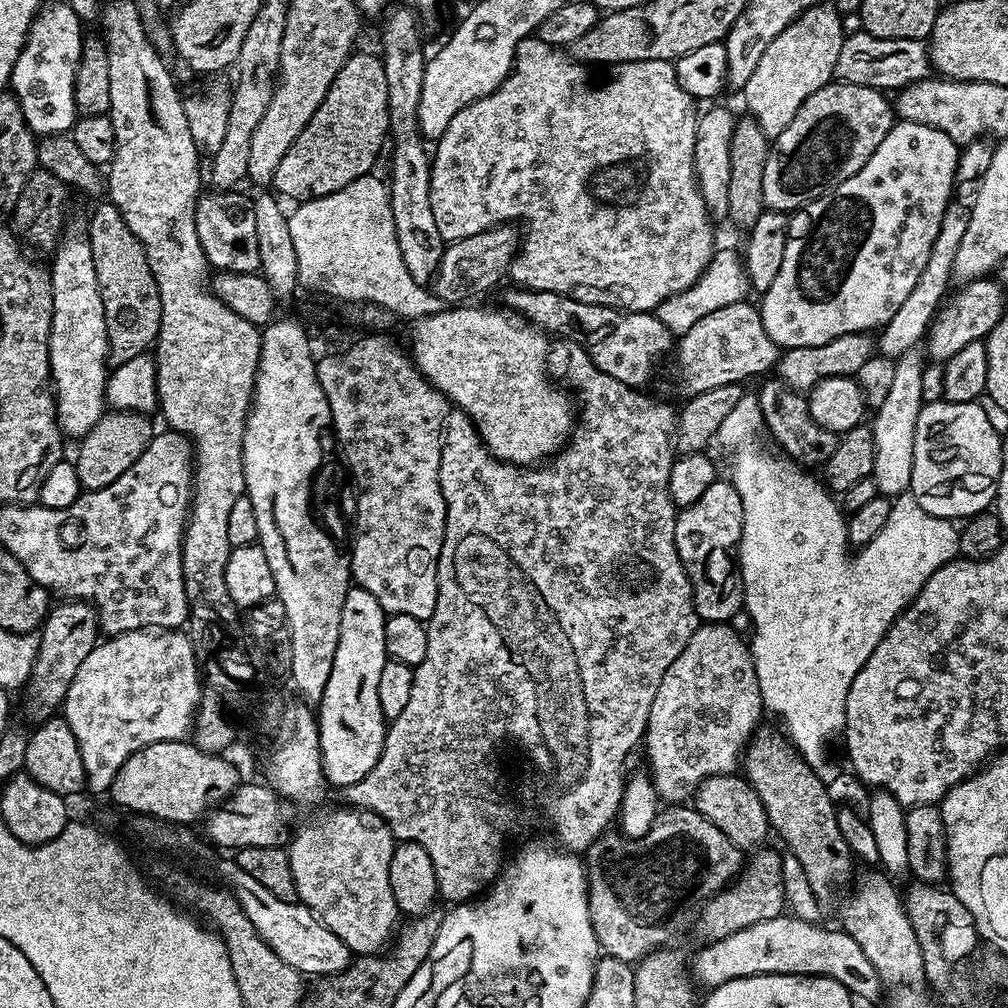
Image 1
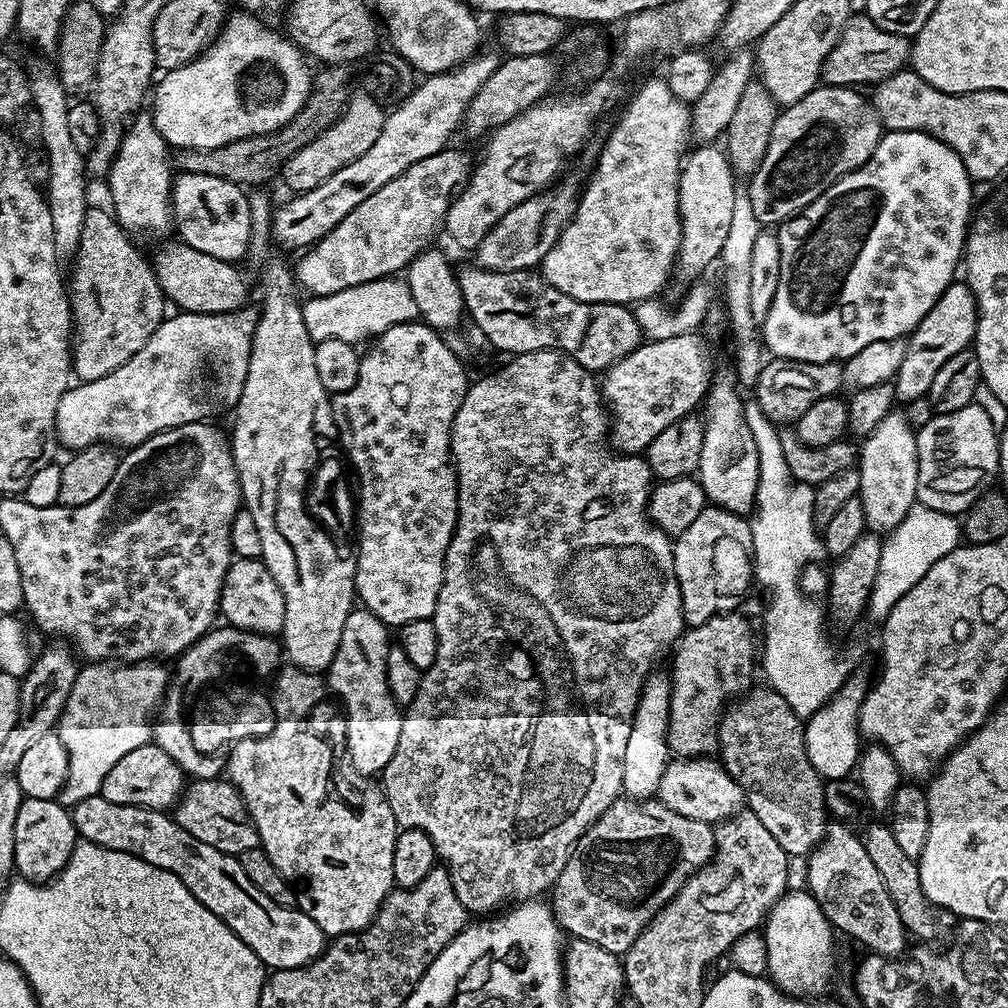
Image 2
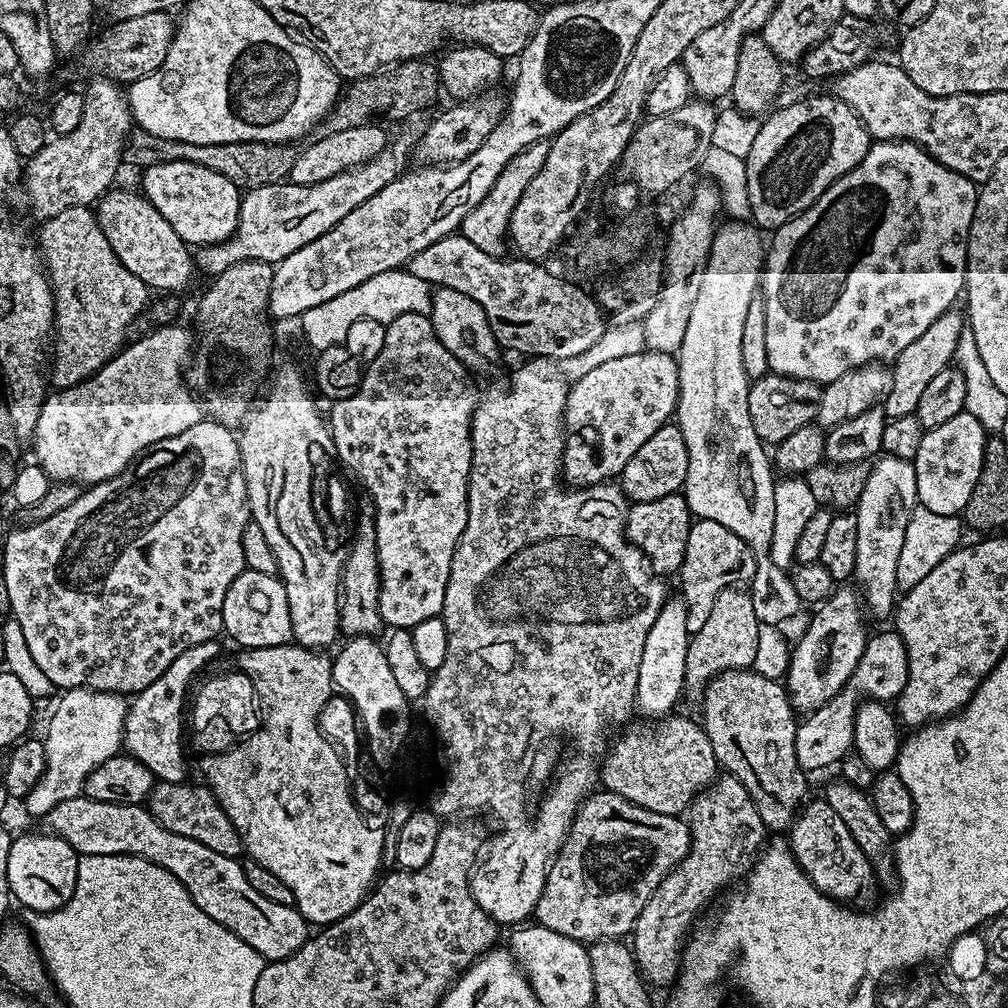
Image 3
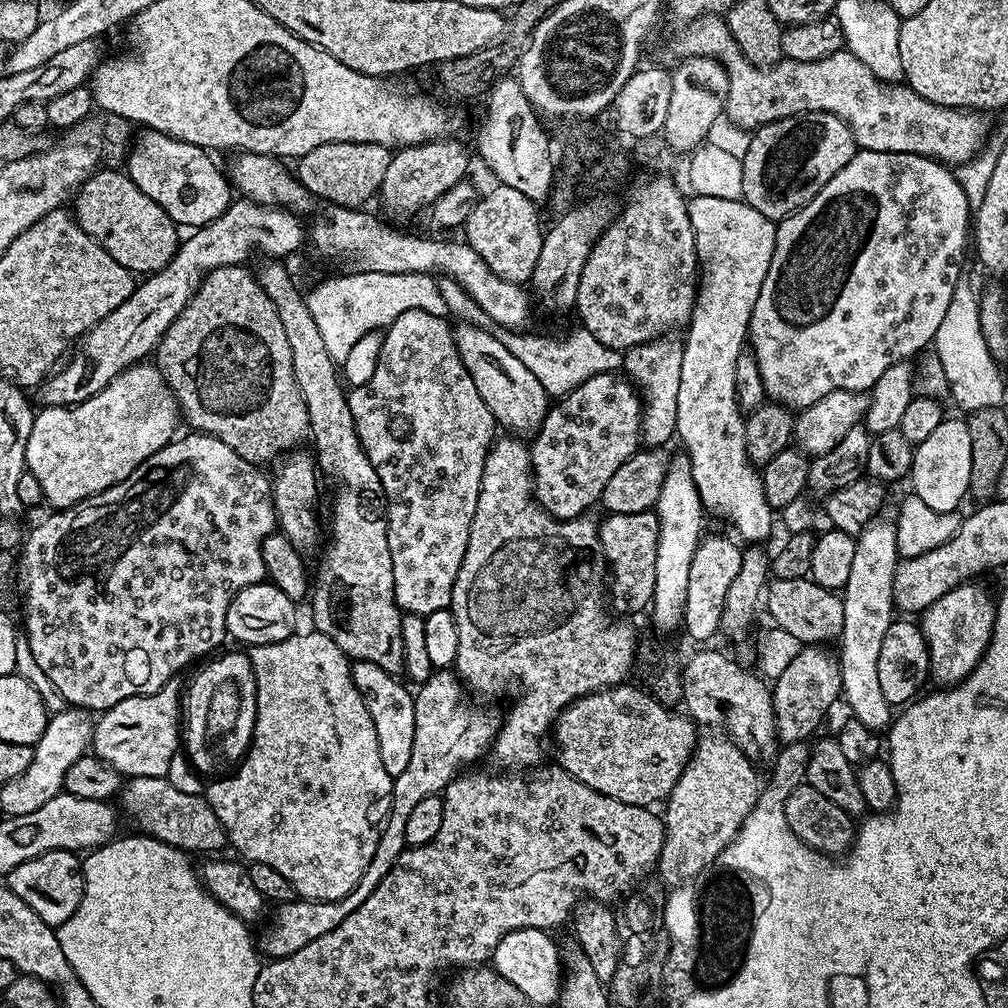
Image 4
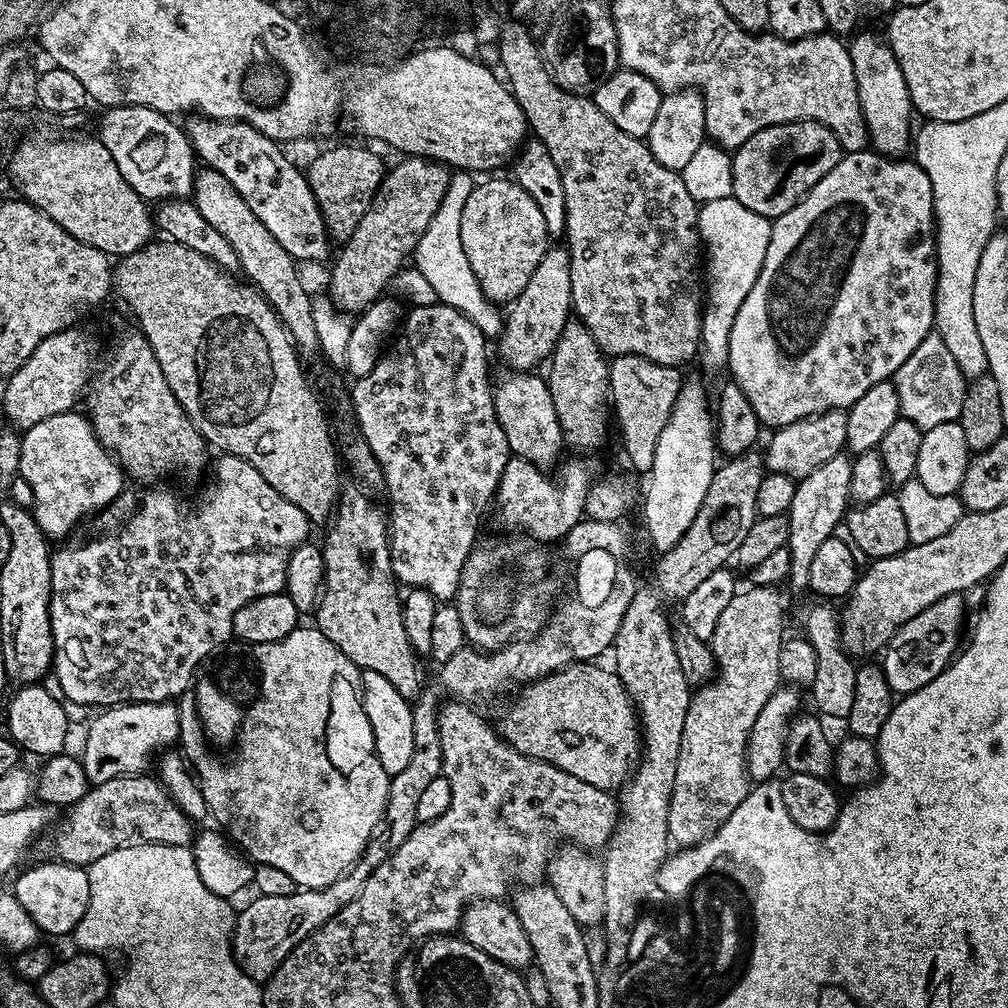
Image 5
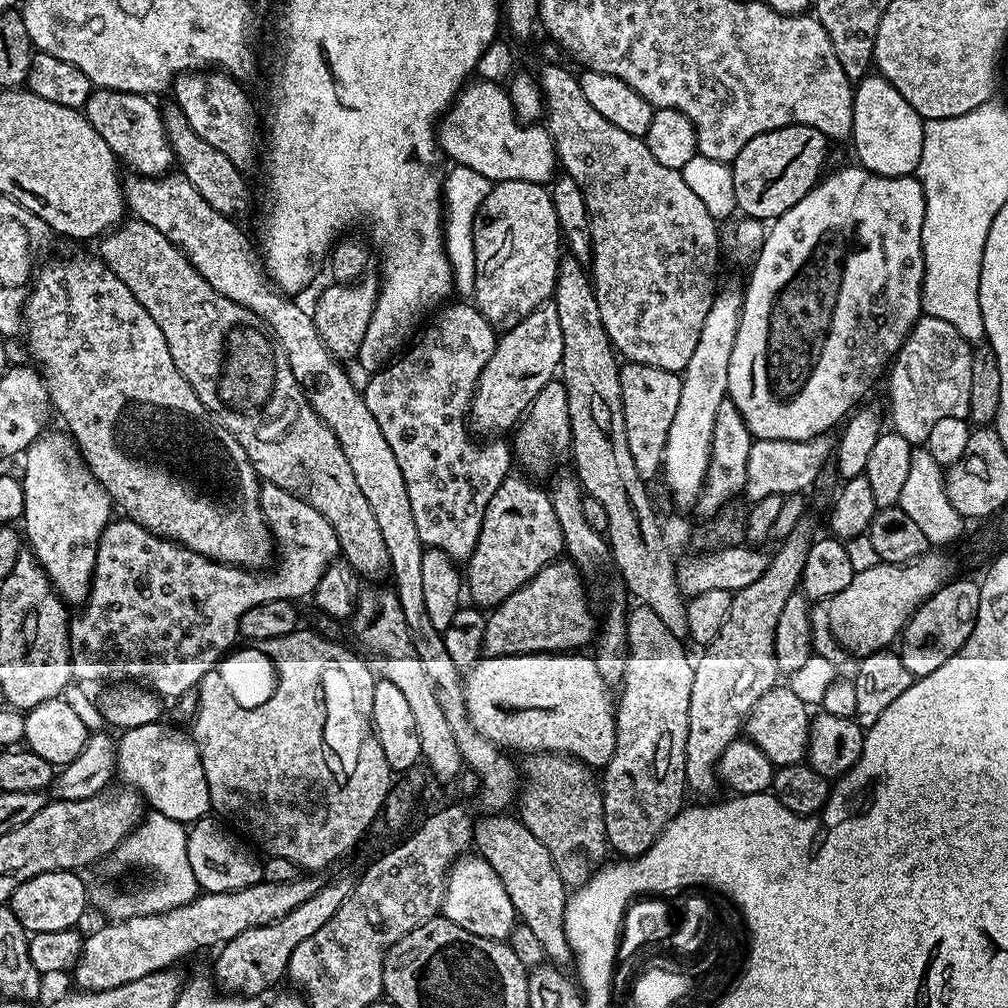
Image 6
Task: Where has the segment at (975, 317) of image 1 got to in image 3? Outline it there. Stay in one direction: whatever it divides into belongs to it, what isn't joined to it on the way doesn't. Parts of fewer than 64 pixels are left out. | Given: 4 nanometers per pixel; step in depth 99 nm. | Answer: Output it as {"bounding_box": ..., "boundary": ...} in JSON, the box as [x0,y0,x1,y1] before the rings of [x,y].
{"bounding_box":[882,310,966,420],"boundary":[[[950,310],[942,314],[931,326],[906,346],[902,354],[898,354],[891,365],[892,381],[890,382],[890,394],[886,394],[882,405],[884,415],[888,420],[894,418],[906,418],[915,413],[918,401],[926,391],[926,386],[934,378],[934,374],[942,374],[944,368],[953,363],[958,338],[966,331],[966,316],[963,311]]]}

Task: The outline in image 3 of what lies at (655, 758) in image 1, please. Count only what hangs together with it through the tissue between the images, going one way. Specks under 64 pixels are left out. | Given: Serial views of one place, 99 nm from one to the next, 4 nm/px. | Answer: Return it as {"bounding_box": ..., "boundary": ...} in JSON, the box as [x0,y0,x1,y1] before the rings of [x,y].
{"bounding_box":[685,586,760,694],"boundary":[[[740,586],[722,590],[722,594],[714,598],[714,606],[710,609],[702,630],[691,633],[689,650],[686,653],[685,689],[689,693],[692,691],[700,694],[719,672],[751,669],[754,653],[758,650],[760,625],[748,590]]]}

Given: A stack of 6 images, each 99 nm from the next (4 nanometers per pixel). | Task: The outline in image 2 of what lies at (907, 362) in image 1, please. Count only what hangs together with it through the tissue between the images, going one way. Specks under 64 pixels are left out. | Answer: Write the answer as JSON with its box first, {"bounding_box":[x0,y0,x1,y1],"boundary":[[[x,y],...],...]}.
{"bounding_box":[858,410,918,534],"boundary":[[[893,410],[874,426],[868,436],[863,437],[858,448],[858,467],[860,469],[860,491],[858,499],[862,502],[862,510],[866,510],[868,528],[877,534],[887,534],[894,531],[906,518],[913,504],[917,503],[918,490],[918,454],[916,453],[916,432],[908,422],[903,411]]]}

